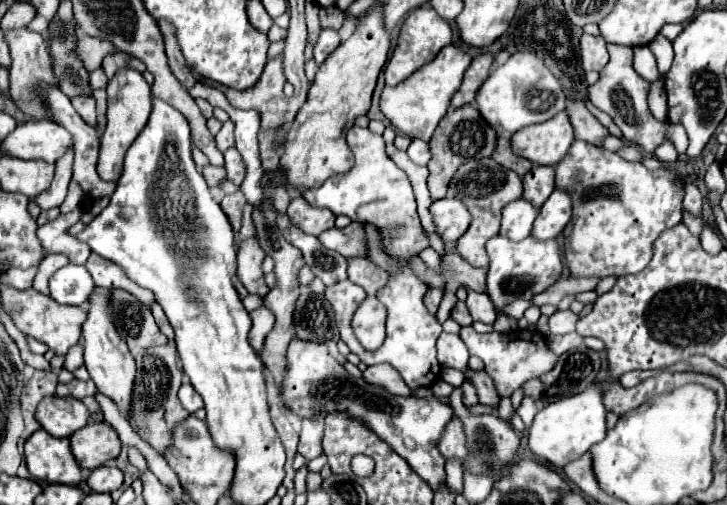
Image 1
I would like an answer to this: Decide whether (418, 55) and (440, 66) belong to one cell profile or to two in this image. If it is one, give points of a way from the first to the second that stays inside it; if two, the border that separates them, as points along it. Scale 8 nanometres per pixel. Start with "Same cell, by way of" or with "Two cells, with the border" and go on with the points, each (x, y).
Two cells, with the border (386, 85), (394, 87), (400, 84), (400, 82), (405, 82), (416, 70), (434, 60), (441, 49), (454, 43)

